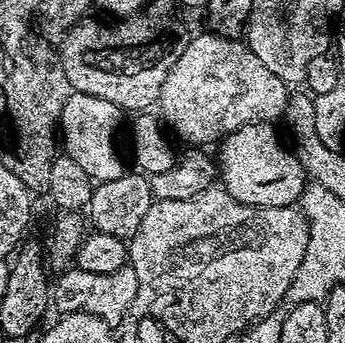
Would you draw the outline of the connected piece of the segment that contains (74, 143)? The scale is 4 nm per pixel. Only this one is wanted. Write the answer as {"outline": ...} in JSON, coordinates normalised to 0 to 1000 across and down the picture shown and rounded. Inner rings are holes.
{"outline":[[[209,268],[200,292],[188,292],[188,315],[171,353],[180,434],[203,461],[223,466],[226,484],[278,534],[339,525],[339,513],[362,504],[362,484],[333,440],[345,341],[351,324],[339,303],[316,303],[316,292],[293,292],[281,280]]]}

